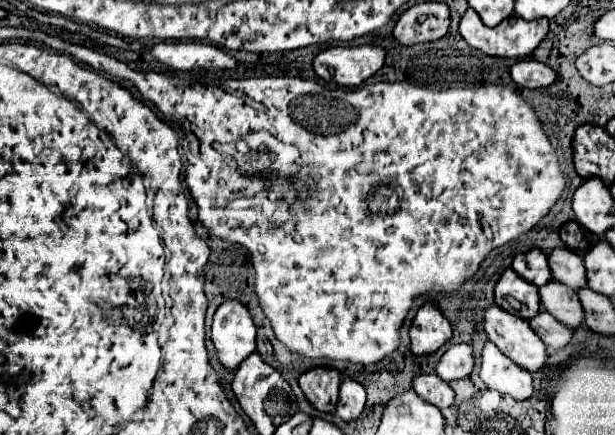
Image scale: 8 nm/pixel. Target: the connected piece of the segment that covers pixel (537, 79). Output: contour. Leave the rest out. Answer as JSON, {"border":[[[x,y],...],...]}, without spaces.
{"border":[[[525,59],[519,61],[511,67],[511,77],[517,85],[527,87],[527,89],[537,89],[537,87],[549,87],[557,75],[551,67],[547,67],[545,63],[539,63],[535,59]]]}

